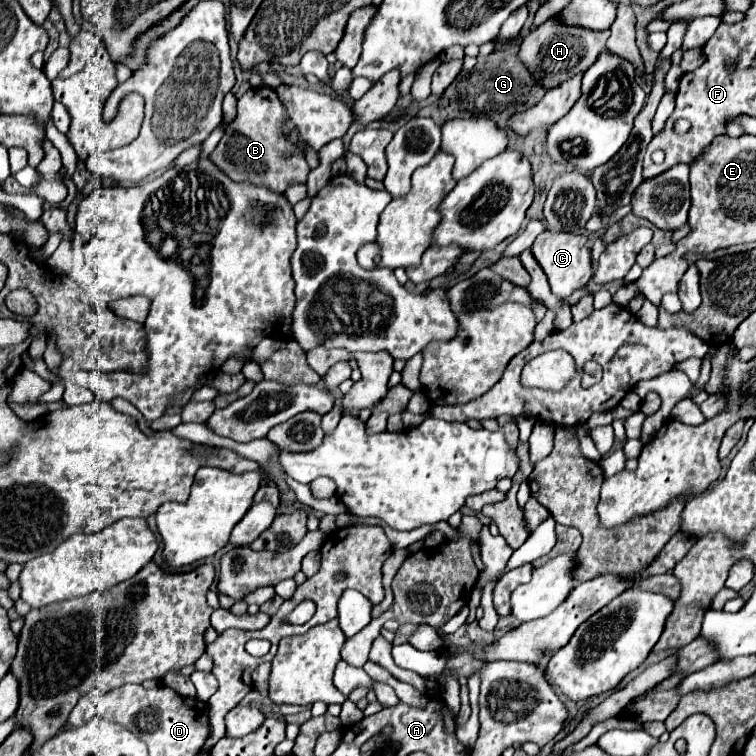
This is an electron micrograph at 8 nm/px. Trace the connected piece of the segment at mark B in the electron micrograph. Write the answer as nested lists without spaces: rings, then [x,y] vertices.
[[[270,87],[248,89],[238,99],[238,115],[228,125],[224,137],[210,153],[210,159],[234,181],[248,181],[256,185],[266,185],[276,193],[284,193],[290,185],[306,183],[310,167],[302,153],[284,157],[286,149],[296,149],[296,135],[288,139],[280,135],[280,123],[284,121],[284,107]]]

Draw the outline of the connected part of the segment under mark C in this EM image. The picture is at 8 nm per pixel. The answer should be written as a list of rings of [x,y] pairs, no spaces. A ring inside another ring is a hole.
[[[544,231],[536,237],[532,245],[532,255],[542,267],[542,271],[548,277],[550,289],[554,295],[568,299],[576,289],[584,287],[588,279],[592,277],[592,261],[590,261],[590,249],[586,247],[588,237],[586,235],[572,235],[572,233],[554,233]]]

